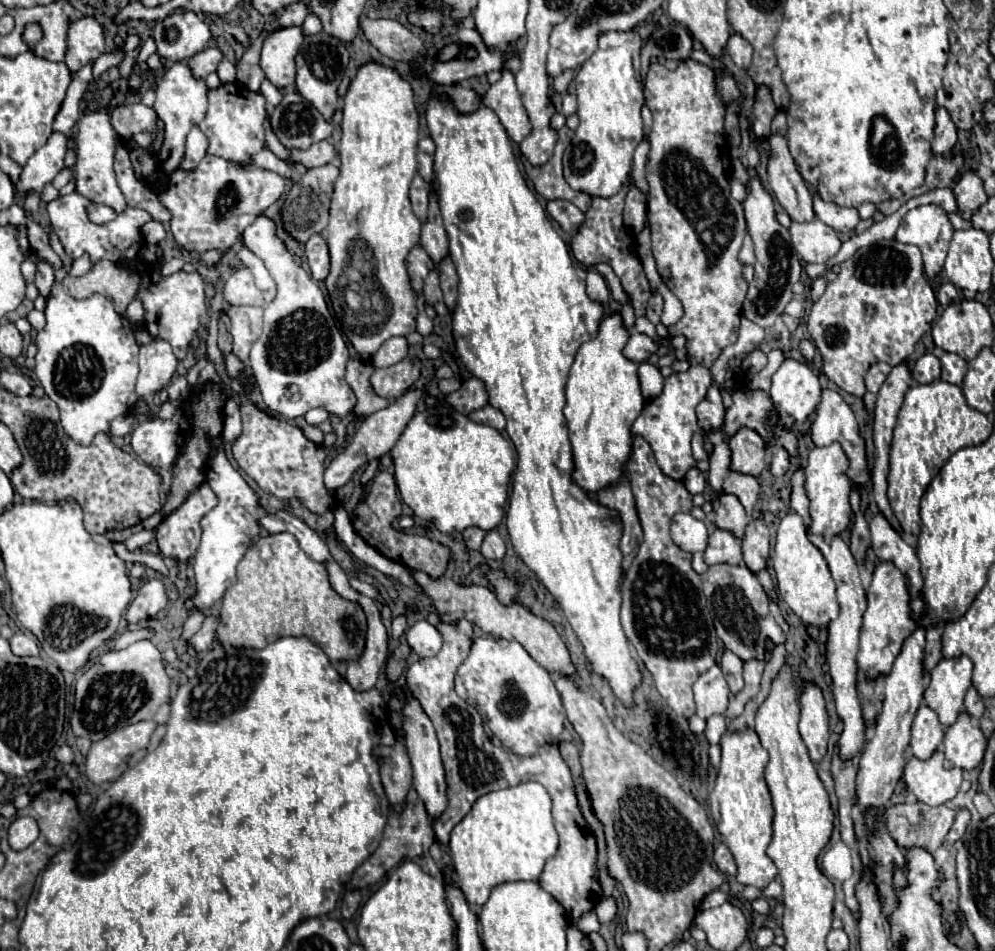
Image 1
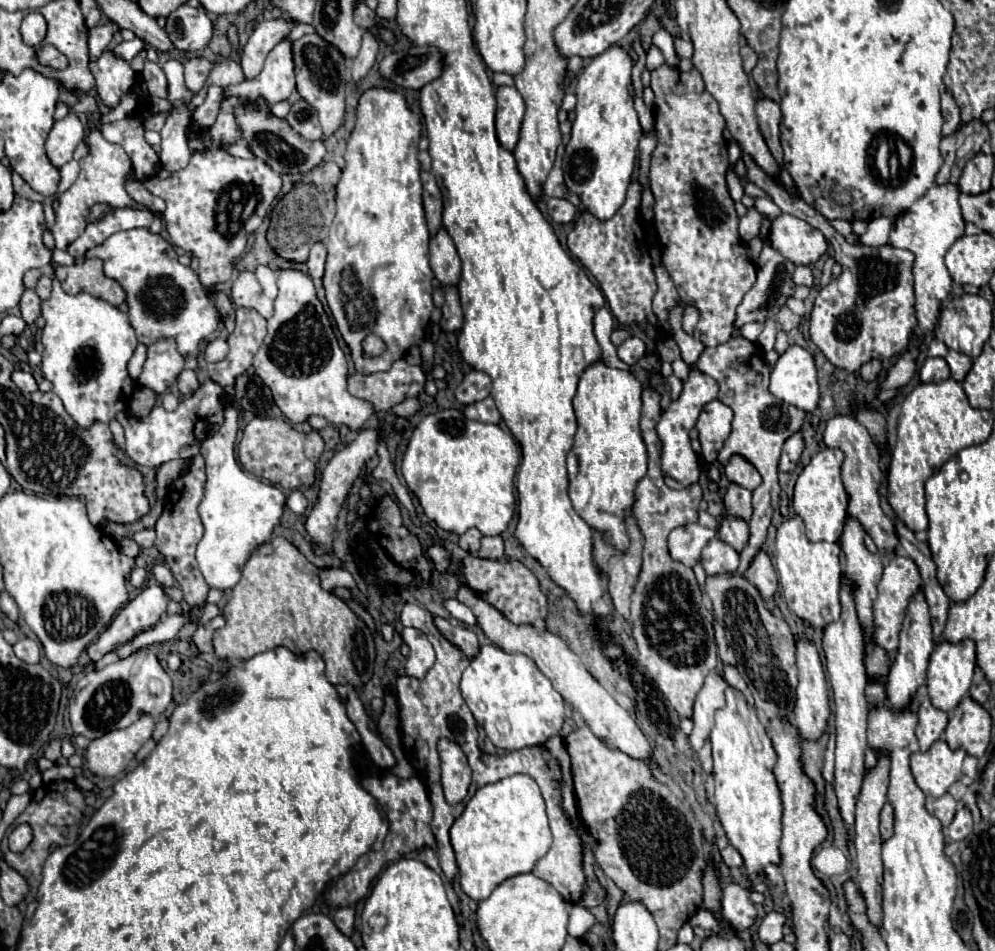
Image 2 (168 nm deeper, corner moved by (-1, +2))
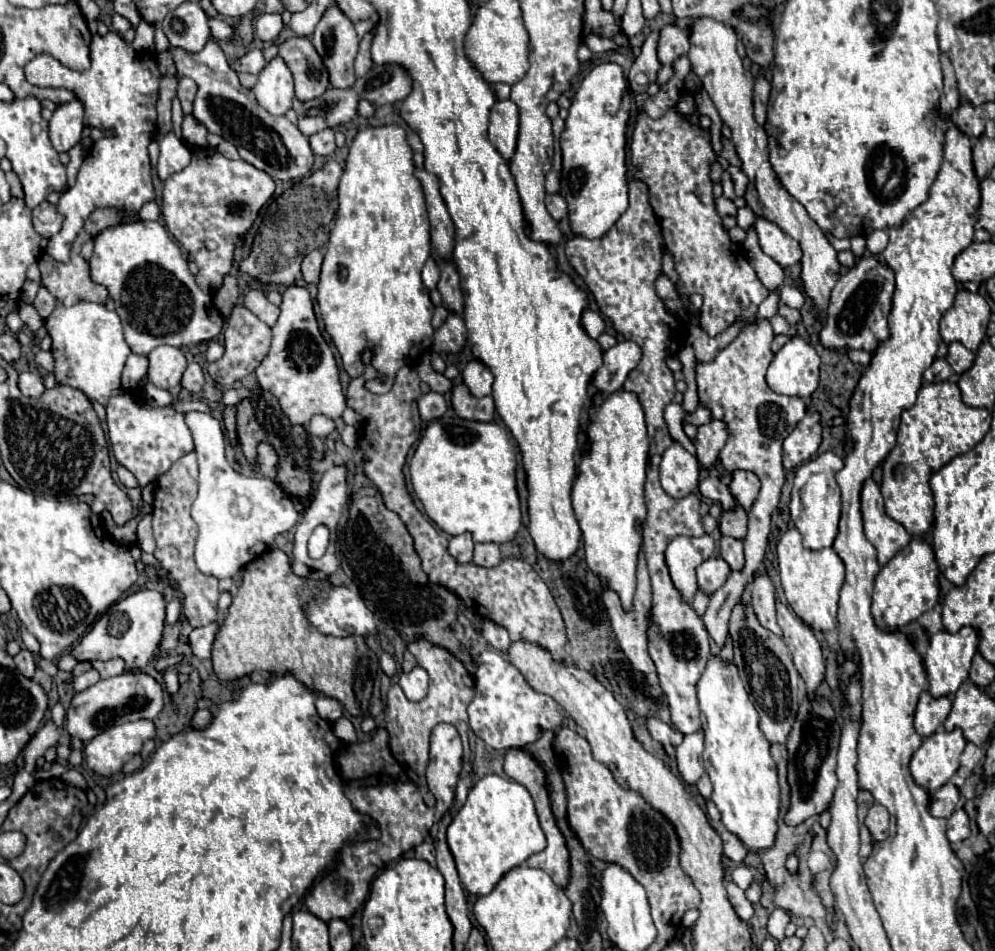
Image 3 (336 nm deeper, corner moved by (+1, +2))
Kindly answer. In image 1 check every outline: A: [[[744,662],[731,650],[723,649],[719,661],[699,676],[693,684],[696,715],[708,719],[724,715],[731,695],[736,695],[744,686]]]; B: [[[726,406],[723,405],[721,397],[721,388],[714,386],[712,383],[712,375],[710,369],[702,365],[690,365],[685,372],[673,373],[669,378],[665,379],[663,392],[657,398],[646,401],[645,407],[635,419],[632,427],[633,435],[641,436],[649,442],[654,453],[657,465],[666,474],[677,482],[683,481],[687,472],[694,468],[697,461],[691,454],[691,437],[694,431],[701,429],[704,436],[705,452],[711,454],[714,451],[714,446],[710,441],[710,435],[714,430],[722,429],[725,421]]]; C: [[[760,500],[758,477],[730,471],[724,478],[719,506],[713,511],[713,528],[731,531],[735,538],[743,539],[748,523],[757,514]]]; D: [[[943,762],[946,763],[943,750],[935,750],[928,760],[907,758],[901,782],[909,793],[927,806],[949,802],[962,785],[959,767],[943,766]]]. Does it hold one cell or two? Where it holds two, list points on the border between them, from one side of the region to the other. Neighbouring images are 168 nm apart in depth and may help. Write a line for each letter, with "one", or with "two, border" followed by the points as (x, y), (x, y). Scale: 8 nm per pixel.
A: two, border (718, 664), (724, 679), (731, 694)
B: two, border (712, 383), (704, 397), (695, 406), (695, 415), (699, 428)
C: two, border (722, 493), (732, 494), (744, 511), (751, 517)
D: one

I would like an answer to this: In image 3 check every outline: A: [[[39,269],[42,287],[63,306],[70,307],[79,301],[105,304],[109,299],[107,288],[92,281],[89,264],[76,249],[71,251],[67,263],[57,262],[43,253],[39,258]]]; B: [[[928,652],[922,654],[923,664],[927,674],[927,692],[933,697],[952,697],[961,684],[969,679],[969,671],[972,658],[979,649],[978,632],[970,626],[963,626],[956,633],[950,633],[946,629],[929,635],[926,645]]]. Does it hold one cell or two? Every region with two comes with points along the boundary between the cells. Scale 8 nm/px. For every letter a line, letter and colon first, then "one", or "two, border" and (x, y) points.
A: one
B: one

